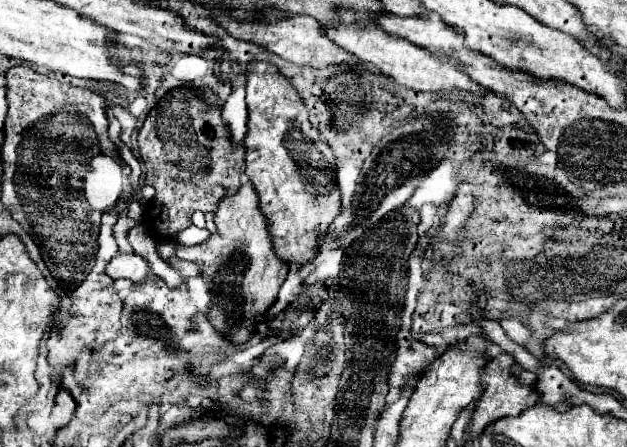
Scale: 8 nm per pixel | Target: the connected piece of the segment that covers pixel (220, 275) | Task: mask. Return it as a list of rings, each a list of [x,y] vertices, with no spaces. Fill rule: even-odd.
[[[249,180],[241,184],[235,196],[223,196],[215,212],[217,234],[207,242],[193,248],[177,246],[177,256],[203,266],[203,278],[215,296],[215,304],[209,310],[211,324],[221,330],[233,344],[243,344],[255,330],[255,314],[265,310],[277,300],[277,292],[289,274],[289,264],[277,258],[267,218],[261,212],[259,196]]]

